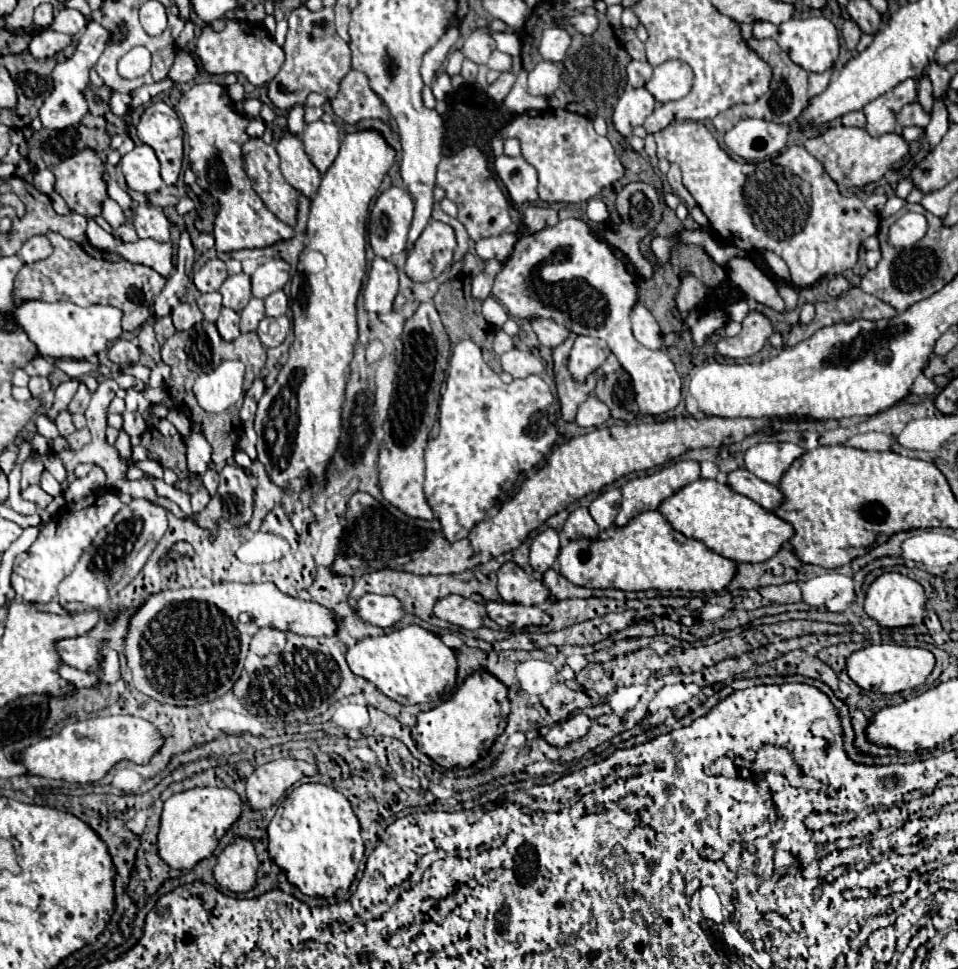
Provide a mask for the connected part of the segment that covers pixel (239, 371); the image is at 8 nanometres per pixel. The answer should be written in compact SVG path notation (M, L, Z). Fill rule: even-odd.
M222 361L218 369L200 375L196 379L194 395L204 411L222 413L244 395L242 381L244 381L244 363Z

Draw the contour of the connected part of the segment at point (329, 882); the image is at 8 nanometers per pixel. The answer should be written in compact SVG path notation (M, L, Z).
M306 783L288 793L268 827L268 839L268 851L274 863L308 897L328 899L340 889L348 889L364 857L360 823L350 801L334 787L322 783Z

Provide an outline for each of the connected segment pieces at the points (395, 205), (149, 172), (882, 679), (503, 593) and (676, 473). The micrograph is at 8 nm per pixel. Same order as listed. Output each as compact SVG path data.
M392 185L380 193L368 221L368 241L378 257L392 259L406 249L412 213L414 203L406 189Z
M136 145L130 153L126 153L120 161L122 173L130 189L140 193L156 193L164 183L160 177L160 161L152 147Z
M870 645L852 653L846 661L848 677L860 689L874 689L884 695L900 693L906 689L914 689L926 681L926 677L934 669L934 655L920 647L898 647L898 645Z
M504 563L498 573L498 593L506 603L540 605L550 597L542 581L524 573L516 563Z
M676 461L652 475L628 481L622 487L622 507L616 525L624 527L638 513L658 509L664 499L696 479L700 479L700 465L696 461Z

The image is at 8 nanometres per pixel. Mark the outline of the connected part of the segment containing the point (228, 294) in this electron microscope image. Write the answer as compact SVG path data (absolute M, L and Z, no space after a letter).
M246 273L240 275L230 275L222 287L220 287L220 295L222 295L222 305L228 309L234 309L236 313L240 313L248 301L252 299L252 291L250 291L250 277Z

